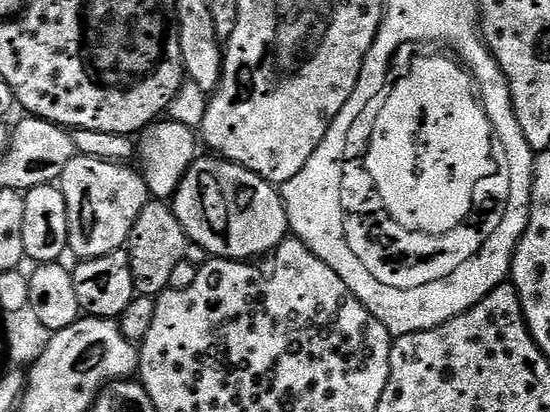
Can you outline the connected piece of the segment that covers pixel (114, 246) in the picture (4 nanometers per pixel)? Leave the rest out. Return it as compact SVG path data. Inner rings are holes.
M75 156L64 168L60 179L60 189L64 196L64 204L68 204L68 247L75 259L85 260L108 256L112 252L123 249L129 243L130 233L140 216L140 212L151 201L151 194L145 181L137 169L129 170L129 165L121 161L106 162L104 159Z

